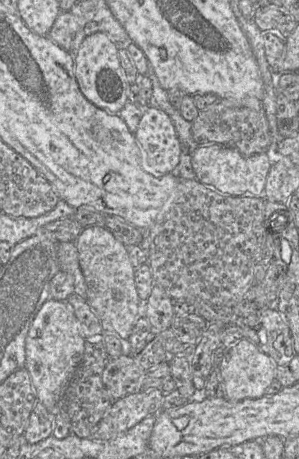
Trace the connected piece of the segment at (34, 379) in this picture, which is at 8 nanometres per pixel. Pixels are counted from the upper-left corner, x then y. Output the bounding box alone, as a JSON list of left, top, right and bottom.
[25,300,84,410]

